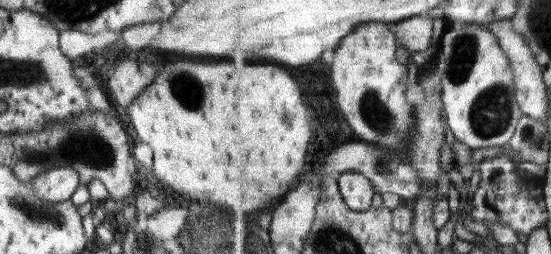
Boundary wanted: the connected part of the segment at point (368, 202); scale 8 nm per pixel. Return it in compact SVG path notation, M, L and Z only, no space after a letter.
M352 169L341 174L341 190L346 196L346 202L356 211L365 212L374 208L374 197L380 194L374 180L364 173Z

